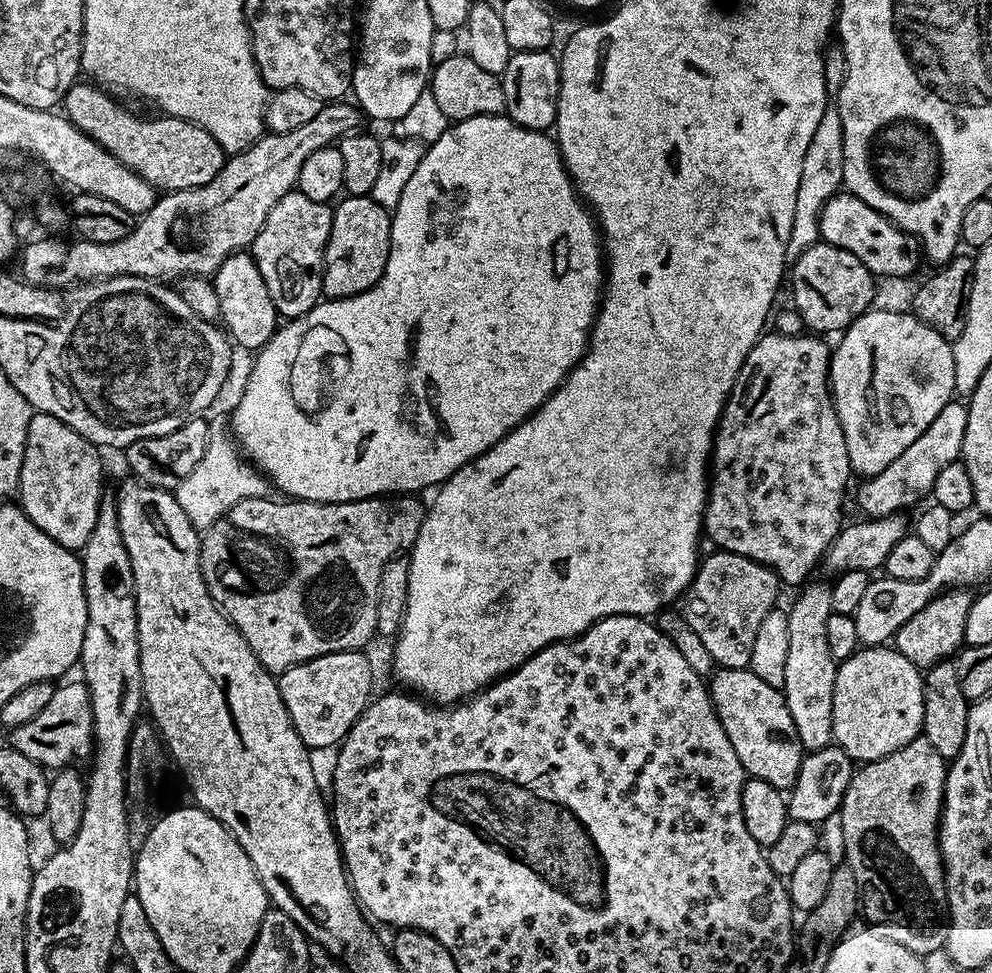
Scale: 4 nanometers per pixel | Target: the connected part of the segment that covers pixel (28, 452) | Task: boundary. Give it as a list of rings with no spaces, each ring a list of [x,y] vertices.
[[[33,411],[32,417],[30,418],[30,426],[26,430],[26,450],[24,451],[22,470],[20,471],[18,503],[21,510],[30,518],[30,522],[34,522],[34,526],[38,526],[38,530],[42,530],[42,534],[54,538],[54,542],[58,542],[58,546],[66,546],[73,550],[83,550],[86,542],[90,538],[90,530],[94,530],[94,522],[98,520],[98,510],[100,509],[100,498],[102,495],[100,486],[104,482],[104,464],[100,461],[100,455],[102,455],[102,452],[97,445],[90,443],[86,438],[82,438],[82,434],[70,430],[70,426],[66,426],[66,422],[62,422],[45,412]]]

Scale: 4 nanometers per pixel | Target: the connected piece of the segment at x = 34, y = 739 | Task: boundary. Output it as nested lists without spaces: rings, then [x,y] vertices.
[[[83,682],[63,684],[35,718],[22,722],[22,726],[10,732],[10,747],[26,754],[26,758],[34,758],[34,762],[46,770],[67,768],[80,762],[76,760],[87,761],[92,755],[92,707],[88,687]]]

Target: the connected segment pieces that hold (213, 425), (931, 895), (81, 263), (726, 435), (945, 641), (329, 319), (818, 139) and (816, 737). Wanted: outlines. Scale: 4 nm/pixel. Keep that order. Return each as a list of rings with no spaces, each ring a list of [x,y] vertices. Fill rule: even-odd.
[[[209,419],[206,454],[202,454],[198,466],[194,466],[192,473],[174,490],[178,506],[182,506],[182,510],[186,512],[186,518],[190,518],[190,522],[197,530],[207,530],[211,524],[218,522],[218,518],[222,518],[227,514],[230,506],[234,506],[246,498],[258,498],[259,496],[269,495],[269,481],[263,475],[253,471],[237,455],[234,448],[234,453],[232,453],[231,447],[233,448],[233,445],[230,443],[230,432],[226,427],[225,421],[223,424],[220,420]]]
[[[921,734],[902,750],[857,767],[838,813],[846,841],[844,858],[858,882],[863,923],[922,957],[943,949],[948,933],[940,853],[940,811],[947,777],[942,754]]]
[[[328,102],[319,110],[318,114],[310,122],[306,122],[306,126],[298,126],[298,130],[290,130],[286,134],[278,134],[277,132],[268,132],[251,144],[246,150],[229,155],[224,161],[222,170],[218,170],[218,174],[214,174],[214,178],[210,178],[210,182],[206,182],[206,186],[198,186],[197,188],[187,188],[186,190],[178,190],[177,192],[163,193],[157,199],[156,205],[149,212],[144,213],[135,221],[132,232],[126,238],[122,238],[113,244],[95,244],[89,240],[77,239],[76,244],[68,245],[56,241],[56,238],[48,238],[52,240],[36,240],[33,244],[23,245],[22,251],[19,253],[20,260],[19,275],[27,280],[29,284],[37,284],[40,288],[59,288],[67,290],[75,285],[85,282],[95,282],[97,280],[109,280],[111,276],[141,276],[147,280],[155,280],[157,282],[177,282],[183,281],[185,278],[193,276],[211,277],[218,270],[218,266],[222,266],[222,262],[226,262],[226,258],[230,258],[235,252],[243,252],[252,243],[252,239],[258,234],[258,230],[262,230],[262,226],[266,222],[266,214],[270,214],[270,210],[274,210],[274,206],[278,206],[278,202],[287,192],[293,191],[298,182],[298,174],[302,171],[302,162],[306,162],[306,158],[310,158],[310,154],[314,154],[314,150],[322,150],[329,147],[333,142],[338,142],[343,136],[347,136],[350,132],[355,132],[361,127],[362,113],[359,107],[353,106],[348,102]]]
[[[769,334],[761,335],[760,340],[755,346],[750,350],[748,357],[742,362],[740,367],[740,373],[738,378],[734,382],[732,387],[732,392],[728,396],[728,401],[724,403],[724,409],[720,415],[720,423],[716,425],[716,434],[712,441],[712,454],[710,457],[710,483],[708,486],[708,503],[704,505],[704,526],[703,531],[713,540],[715,547],[717,549],[723,550],[725,552],[733,552],[734,554],[742,554],[742,558],[750,558],[754,562],[758,562],[762,566],[766,566],[770,570],[774,570],[774,574],[780,579],[781,585],[788,586],[788,584],[798,584],[797,586],[803,585],[805,581],[809,579],[808,575],[811,574],[815,568],[819,569],[821,567],[824,555],[827,554],[829,546],[834,542],[834,538],[838,533],[840,533],[842,527],[842,519],[840,520],[840,515],[844,512],[844,487],[848,484],[848,476],[853,475],[852,467],[850,466],[850,458],[848,457],[848,451],[846,450],[846,438],[842,434],[842,422],[838,422],[838,414],[836,413],[836,407],[832,401],[832,385],[828,378],[828,371],[832,365],[832,348],[830,344],[827,344],[827,339],[821,338],[816,334],[805,334],[802,336],[781,336],[779,334]]]
[[[964,588],[945,590],[935,596],[910,622],[906,622],[897,630],[894,637],[894,647],[902,654],[902,658],[910,658],[914,666],[927,670],[941,664],[943,660],[955,657],[964,644],[964,631],[966,630],[966,614],[970,614],[970,606],[974,599],[973,593]]]
[[[504,114],[475,116],[453,123],[442,138],[427,145],[392,212],[392,227],[390,258],[374,287],[357,296],[325,299],[315,304],[306,314],[281,323],[270,342],[255,353],[256,361],[248,372],[244,393],[232,412],[230,432],[238,448],[240,443],[239,451],[285,497],[341,504],[369,500],[371,496],[420,494],[423,488],[435,489],[459,468],[490,450],[526,417],[533,416],[567,378],[570,369],[579,365],[588,349],[588,334],[602,303],[606,275],[602,233],[591,211],[577,196],[572,178],[564,169],[560,146],[547,131],[523,128]]]
[[[834,106],[822,114],[810,146],[806,146],[806,158],[802,158],[802,178],[798,178],[798,199],[794,202],[794,226],[790,226],[789,257],[795,258],[820,240],[820,215],[822,206],[841,191],[844,182],[844,155],[842,154],[842,118]]]
[[[809,583],[800,591],[800,597],[787,609],[790,622],[790,643],[786,653],[786,678],[783,693],[786,706],[790,710],[790,718],[794,718],[794,730],[800,739],[801,748],[808,752],[817,752],[819,748],[827,748],[833,743],[832,715],[834,714],[834,678],[838,667],[837,660],[826,647],[826,618],[830,618],[832,603],[830,602],[831,587],[825,584]]]

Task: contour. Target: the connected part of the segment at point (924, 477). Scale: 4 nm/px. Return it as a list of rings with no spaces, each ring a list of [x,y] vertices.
[[[953,402],[942,406],[938,418],[930,422],[930,426],[914,442],[914,446],[906,446],[882,474],[867,477],[860,488],[860,508],[863,515],[868,518],[880,516],[895,516],[903,513],[904,508],[911,504],[919,505],[923,496],[927,497],[934,486],[934,478],[938,478],[938,470],[950,462],[961,459],[964,451],[964,435],[966,434],[966,422],[968,421],[968,410],[963,403]]]

